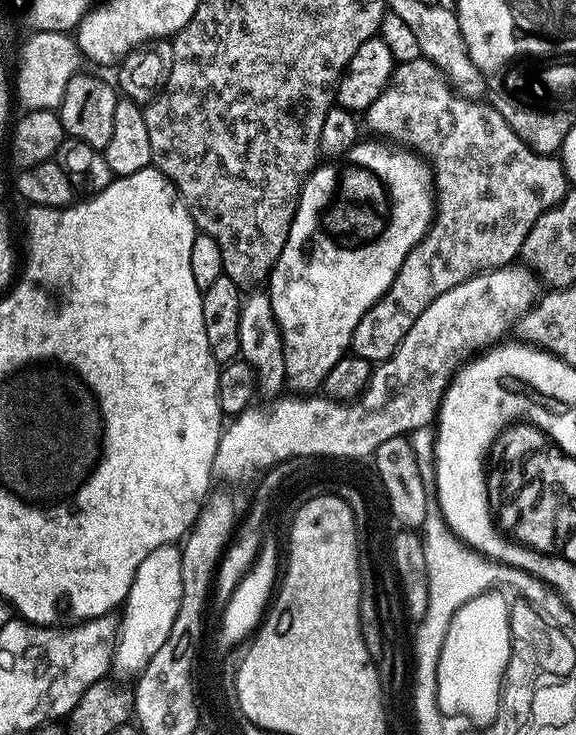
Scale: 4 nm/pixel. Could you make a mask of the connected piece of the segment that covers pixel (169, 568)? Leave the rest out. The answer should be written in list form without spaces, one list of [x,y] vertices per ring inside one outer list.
[[[176,544],[158,546],[158,550],[150,550],[142,566],[138,566],[127,601],[119,613],[115,667],[133,674],[143,672],[150,658],[158,654],[162,642],[166,642],[170,635],[170,626],[174,626],[174,618],[178,618],[178,606],[182,606],[180,548]]]

